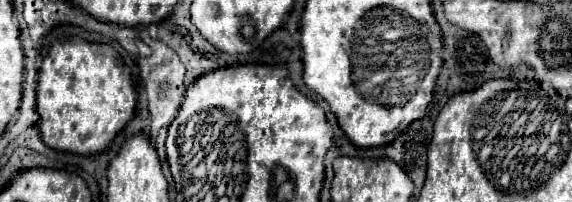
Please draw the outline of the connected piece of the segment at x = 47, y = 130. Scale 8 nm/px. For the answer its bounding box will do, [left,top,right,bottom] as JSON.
[36,39,136,155]

